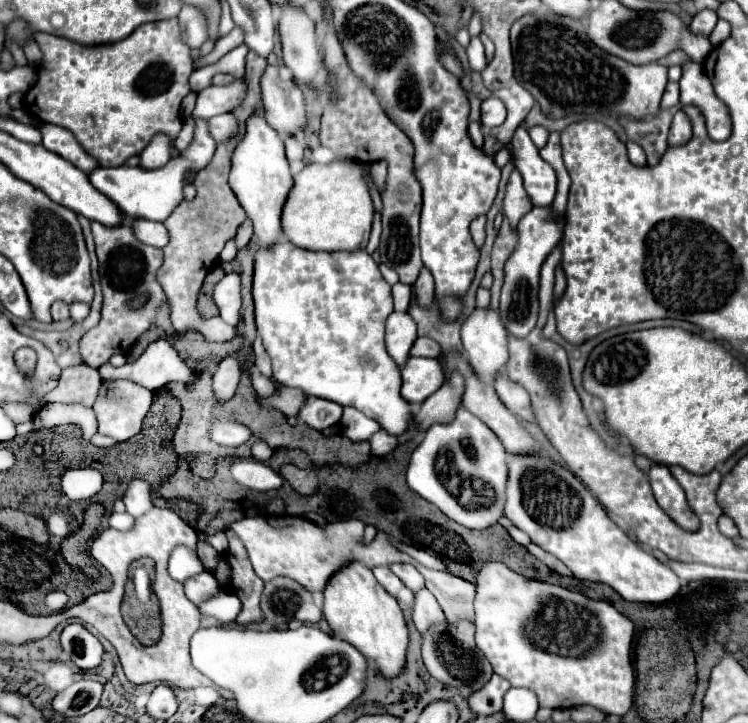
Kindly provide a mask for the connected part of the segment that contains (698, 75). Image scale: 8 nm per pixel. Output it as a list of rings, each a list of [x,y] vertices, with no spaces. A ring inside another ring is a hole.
[[[684,62],[680,78],[680,104],[696,106],[706,118],[706,130],[712,140],[730,138],[732,122],[726,104],[714,94],[710,80],[706,78],[702,64]]]

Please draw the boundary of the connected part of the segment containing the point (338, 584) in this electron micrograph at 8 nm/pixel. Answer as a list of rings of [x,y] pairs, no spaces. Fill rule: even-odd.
[[[348,562],[334,572],[324,590],[324,618],[336,636],[356,646],[384,676],[396,676],[406,662],[408,628],[392,594],[386,594],[364,562]]]

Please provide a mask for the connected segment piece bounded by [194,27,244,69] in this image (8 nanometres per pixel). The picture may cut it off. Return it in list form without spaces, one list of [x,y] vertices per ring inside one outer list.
[[[235,27],[229,34],[220,38],[214,46],[211,53],[202,56],[197,62],[194,62],[194,69],[198,69],[210,64],[216,63],[228,52],[241,45],[244,42],[244,32]]]

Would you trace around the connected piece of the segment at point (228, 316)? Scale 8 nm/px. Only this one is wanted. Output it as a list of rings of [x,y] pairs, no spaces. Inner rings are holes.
[[[226,274],[214,288],[214,302],[218,306],[220,318],[232,326],[238,324],[240,312],[240,276]]]

